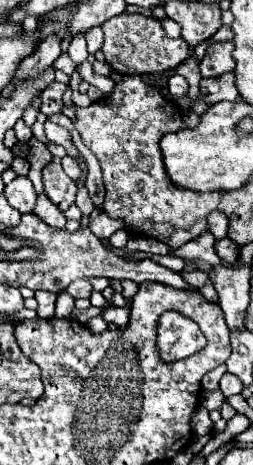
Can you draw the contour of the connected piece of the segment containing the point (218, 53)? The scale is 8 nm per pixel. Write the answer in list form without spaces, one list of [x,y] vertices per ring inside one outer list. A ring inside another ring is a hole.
[[[212,43],[206,49],[204,59],[200,61],[202,77],[218,77],[222,73],[232,71],[236,67],[232,51],[234,51],[232,43]]]

